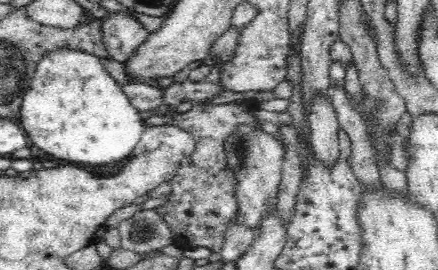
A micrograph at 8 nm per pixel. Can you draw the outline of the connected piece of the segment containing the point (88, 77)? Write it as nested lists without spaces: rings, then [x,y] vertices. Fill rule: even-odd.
[[[60,45],[44,51],[35,64],[34,76],[23,92],[17,121],[27,135],[29,145],[76,166],[106,166],[124,160],[138,144],[146,123],[124,94],[122,85],[105,69],[102,58],[80,47]]]

